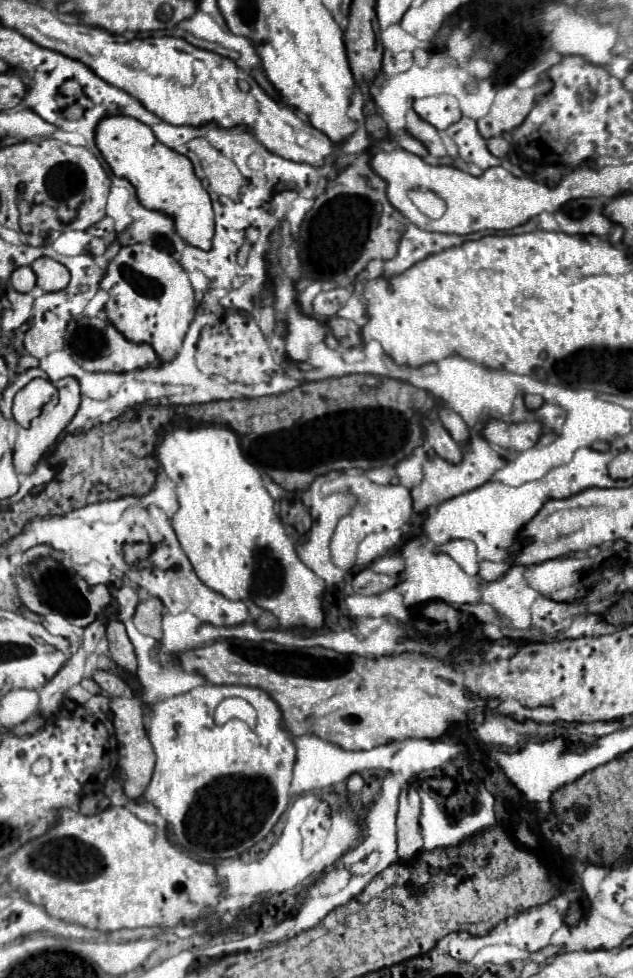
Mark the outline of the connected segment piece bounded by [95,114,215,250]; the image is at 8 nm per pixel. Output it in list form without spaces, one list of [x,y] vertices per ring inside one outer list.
[[[121,114],[113,118],[101,118],[101,122],[97,124],[95,144],[105,162],[111,166],[113,174],[117,178],[129,180],[135,186],[137,198],[145,208],[169,214],[169,218],[173,218],[177,236],[185,244],[197,246],[201,250],[211,250],[211,240],[215,234],[211,198],[201,180],[195,176],[189,158],[161,144],[155,138],[153,130],[143,122]]]

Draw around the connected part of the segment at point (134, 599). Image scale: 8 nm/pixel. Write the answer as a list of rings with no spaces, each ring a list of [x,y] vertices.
[[[123,586],[123,588],[115,594],[115,602],[117,602],[117,606],[115,606],[113,610],[109,610],[109,614],[115,612],[115,614],[117,614],[117,620],[127,622],[127,620],[135,614],[135,608],[137,608],[137,604],[139,604],[137,588],[133,588],[133,586]]]

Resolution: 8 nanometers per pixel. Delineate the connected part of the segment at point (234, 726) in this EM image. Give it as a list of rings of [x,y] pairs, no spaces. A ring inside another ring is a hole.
[[[197,686],[187,694],[149,706],[147,736],[155,748],[157,764],[153,778],[143,792],[143,800],[159,810],[169,822],[177,846],[193,854],[199,862],[217,862],[233,858],[263,840],[289,804],[289,782],[295,764],[293,736],[281,724],[277,704],[259,688],[249,686]],[[225,698],[243,698],[257,710],[257,724],[251,728],[247,722],[233,718],[225,724],[215,724],[213,712]]]

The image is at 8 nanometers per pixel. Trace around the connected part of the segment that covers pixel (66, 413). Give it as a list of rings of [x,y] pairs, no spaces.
[[[63,378],[59,382],[53,382],[59,390],[59,402],[57,404],[49,404],[45,408],[45,412],[35,418],[31,422],[31,428],[19,428],[19,436],[15,440],[15,456],[13,456],[13,462],[15,462],[15,470],[19,474],[31,474],[37,466],[37,462],[41,460],[41,456],[57,442],[59,434],[67,428],[67,424],[73,420],[77,408],[79,408],[79,402],[81,402],[81,394],[79,394],[79,382],[73,380],[73,378]]]

